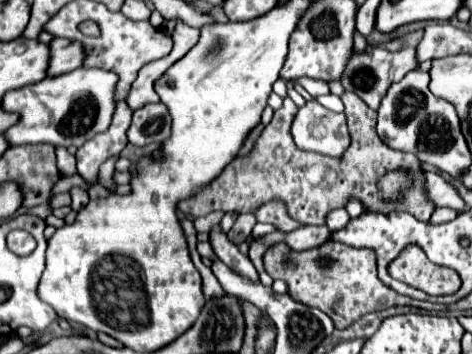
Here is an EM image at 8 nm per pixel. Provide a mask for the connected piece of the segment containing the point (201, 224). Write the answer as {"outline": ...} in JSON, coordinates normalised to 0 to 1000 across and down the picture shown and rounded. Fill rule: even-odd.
{"outline":[[[460,596],[460,602],[443,602],[430,613],[422,613],[422,619],[413,619],[413,647],[417,647],[417,658],[443,658],[443,647],[456,636],[456,630],[464,630],[472,616],[477,602],[472,596]]]}

